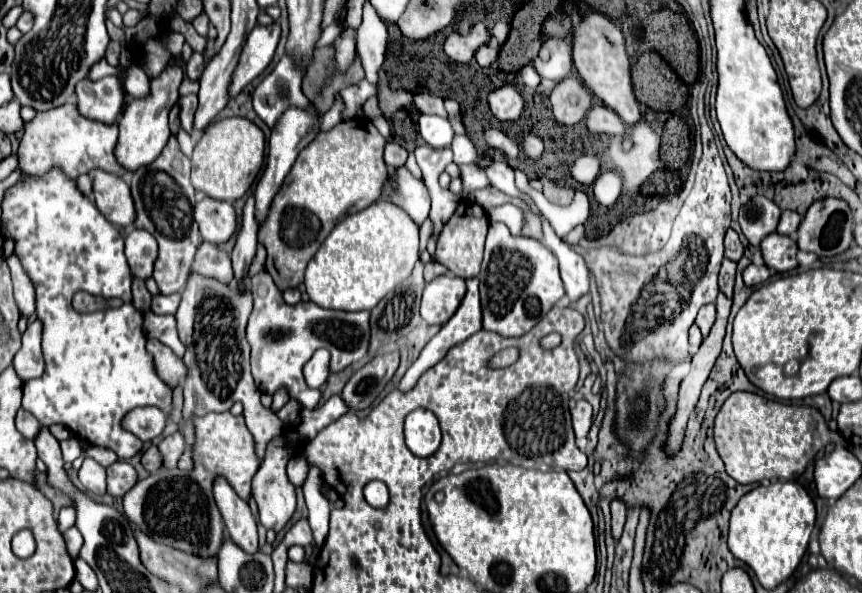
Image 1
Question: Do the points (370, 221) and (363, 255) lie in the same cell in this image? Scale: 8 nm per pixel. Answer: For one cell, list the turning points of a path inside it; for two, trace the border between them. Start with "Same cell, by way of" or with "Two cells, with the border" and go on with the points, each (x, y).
Same cell, by way of (362, 238)

